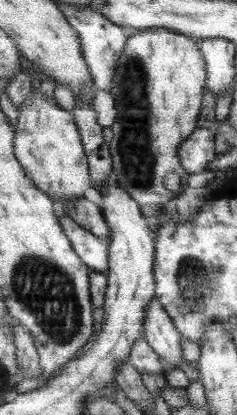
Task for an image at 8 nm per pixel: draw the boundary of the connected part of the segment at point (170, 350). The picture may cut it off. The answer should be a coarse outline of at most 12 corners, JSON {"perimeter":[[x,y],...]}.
{"perimeter":[[158,300],[145,316],[144,337],[168,363],[167,385],[185,389],[189,377],[183,337]]}

